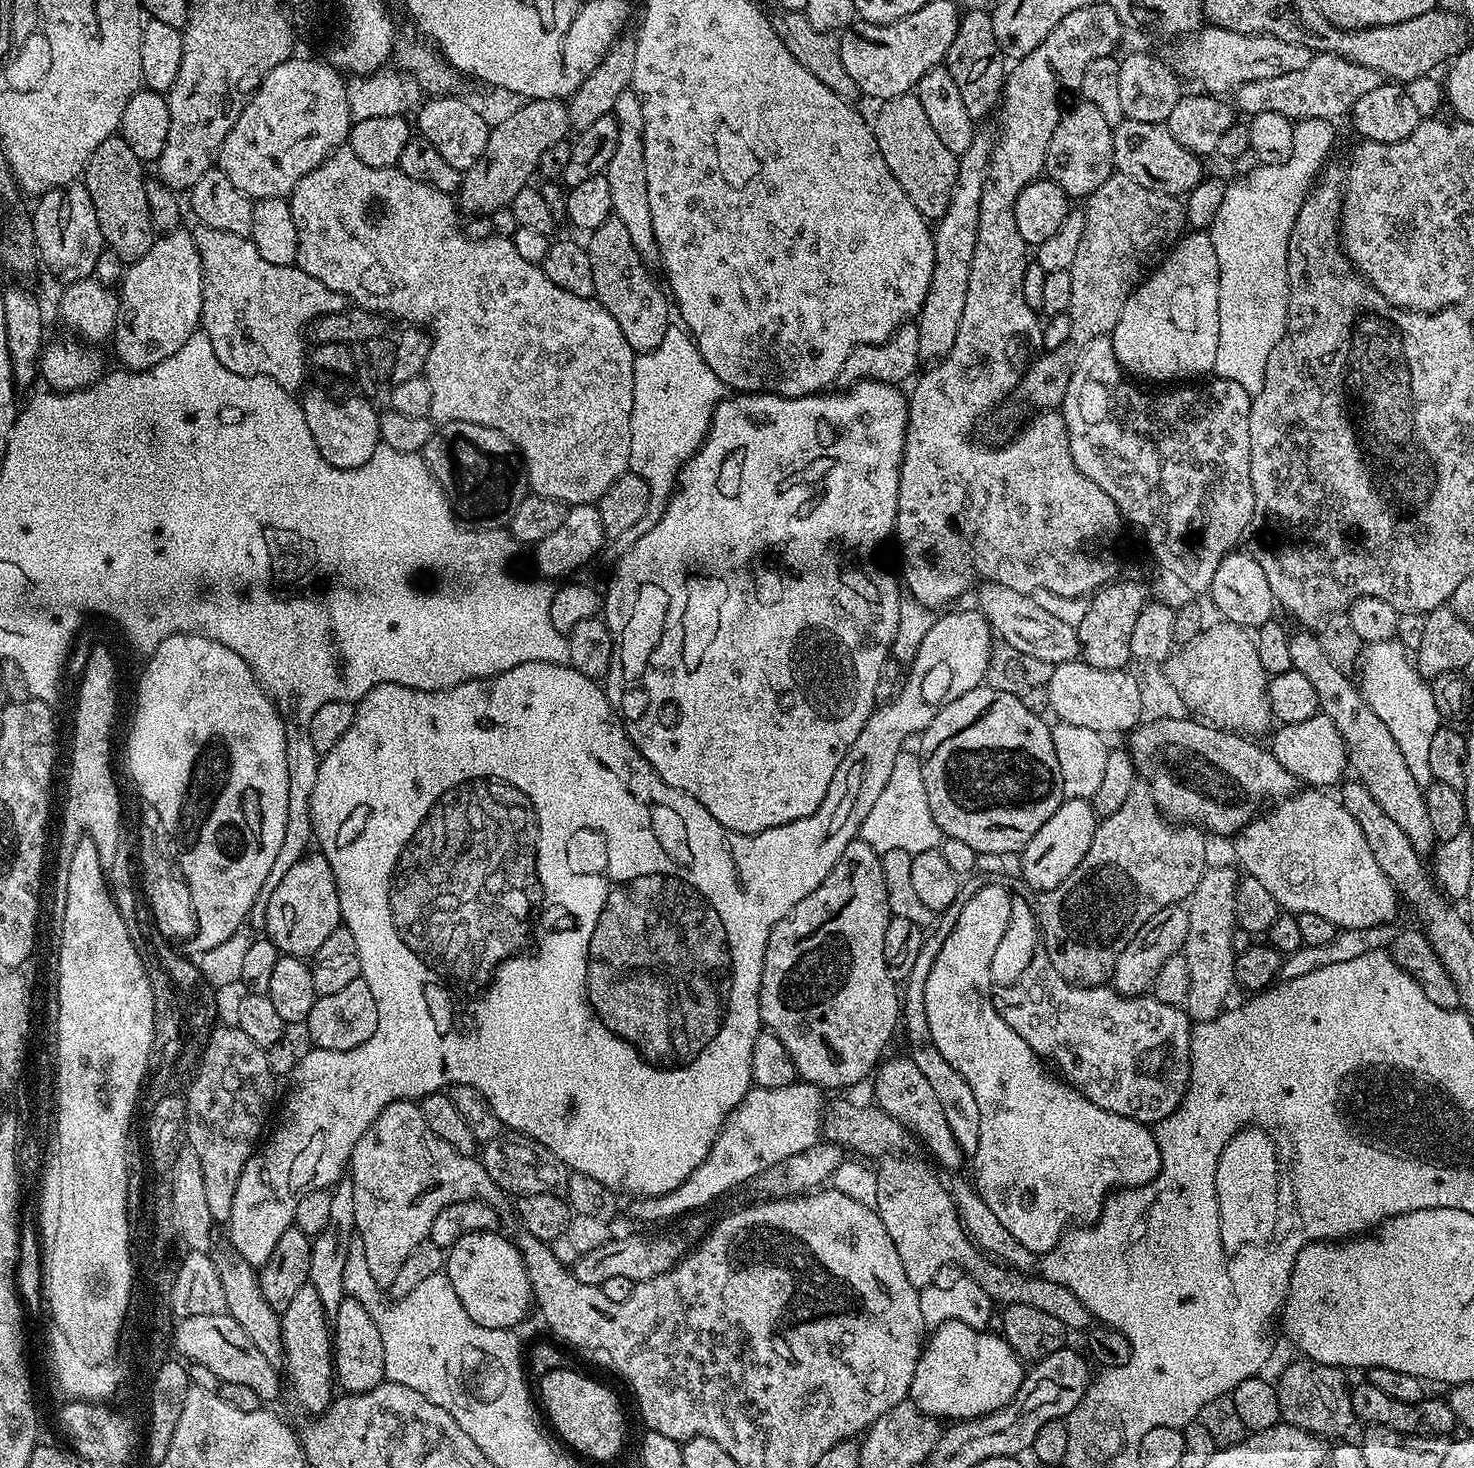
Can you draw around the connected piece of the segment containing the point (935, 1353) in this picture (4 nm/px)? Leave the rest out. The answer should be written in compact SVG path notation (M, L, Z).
M954 1320L934 1328L924 1351L920 1353L920 1361L914 1370L914 1382L910 1382L908 1391L910 1402L919 1412L933 1418L945 1416L948 1422L963 1422L973 1420L975 1416L996 1412L1015 1398L1026 1379L1025 1365L1004 1341L1003 1335L996 1333L995 1336L990 1331L971 1328L970 1325Z

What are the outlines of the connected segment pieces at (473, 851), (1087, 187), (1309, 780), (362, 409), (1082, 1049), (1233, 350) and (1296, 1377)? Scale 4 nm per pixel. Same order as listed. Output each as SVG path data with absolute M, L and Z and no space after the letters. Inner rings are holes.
M979 610L972 612L948 612L945 616L937 615L930 630L927 630L926 636L922 640L916 657L907 665L906 675L902 683L895 691L895 695L887 703L881 703L873 711L872 717L862 726L862 734L854 738L854 746L842 758L842 766L834 770L834 778L830 778L830 790L826 790L826 798L822 798L822 806L814 810L806 818L798 818L789 824L774 826L770 830L762 830L754 836L746 836L742 832L730 833L713 818L710 810L702 806L694 798L690 798L682 790L666 783L646 762L644 755L632 745L632 739L628 737L628 732L624 729L624 722L620 719L619 712L613 708L608 700L608 693L597 681L591 680L586 674L582 674L576 668L568 664L551 664L550 662L522 662L522 666L514 666L514 670L506 670L497 676L487 676L484 680L471 680L462 682L453 688L443 688L437 692L423 692L414 690L410 686L398 686L397 684L379 684L368 691L363 698L356 704L356 713L354 722L350 722L350 730L342 736L336 745L326 753L323 753L318 770L318 780L314 782L314 794L310 794L310 818L312 819L312 835L315 843L320 843L319 851L330 862L330 870L334 870L334 882L338 886L338 904L340 906L340 919L343 927L354 934L354 943L358 945L358 958L360 959L360 974L370 986L370 994L374 994L374 1002L378 1002L378 1026L374 1034L362 1046L354 1046L354 1050L345 1052L327 1052L325 1048L313 1047L312 1052L308 1052L299 1057L296 1061L296 1068L293 1070L290 1083L292 1089L288 1092L288 1101L284 1104L284 1117L280 1120L280 1125L271 1132L263 1141L262 1147L252 1153L252 1157L246 1162L242 1174L238 1178L238 1190L234 1190L234 1206L230 1210L230 1218L226 1221L226 1228L232 1235L230 1240L231 1247L236 1249L246 1262L254 1266L262 1266L274 1254L274 1246L278 1246L278 1238L282 1238L285 1230L293 1227L296 1219L296 1202L299 1197L305 1196L308 1192L313 1192L319 1188L331 1189L340 1183L349 1167L354 1146L358 1146L358 1138L370 1130L374 1118L382 1114L386 1106L395 1100L410 1100L419 1102L424 1097L443 1092L454 1084L465 1084L474 1086L488 1100L488 1105L498 1114L501 1125L513 1133L519 1133L531 1140L541 1143L546 1149L552 1151L558 1159L572 1172L585 1172L594 1182L602 1182L612 1192L623 1194L625 1192L628 1198L643 1198L646 1196L665 1196L670 1192L682 1186L686 1178L696 1169L706 1158L706 1154L711 1150L712 1143L716 1140L716 1135L720 1133L724 1126L724 1119L730 1115L738 1105L744 1100L744 1095L748 1093L749 1088L753 1087L752 1071L750 1070L750 1056L754 1050L754 1040L762 1031L762 1021L760 1019L760 983L762 982L762 970L764 969L764 959L766 958L766 942L770 942L770 930L806 894L814 894L822 882L834 870L834 866L842 858L846 846L857 839L860 834L862 822L866 822L866 814L870 814L870 809L874 807L874 802L878 802L878 794L890 782L890 770L894 770L894 762L900 757L902 749L905 747L904 739L907 736L915 737L923 733L925 728L930 726L934 717L943 710L954 698L962 698L970 690L981 687L985 683L984 675L990 662L990 654L994 643L994 633L988 624L988 619L984 617Z
M1077 102L1069 112L1067 109L1061 115L1058 126L1054 126L1054 135L1050 137L1050 146L1046 150L1044 172L1047 179L1062 186L1070 198L1091 196L1114 171L1113 127L1096 107L1089 104Z
M1317 714L1306 718L1306 722L1280 724L1271 736L1270 751L1274 758L1278 758L1278 762L1282 762L1282 766L1286 766L1286 770L1290 770L1290 774L1294 774L1301 785L1328 790L1331 784L1341 783L1340 775L1344 768L1346 772L1349 767L1348 751L1342 734L1338 734L1338 726L1334 726L1328 716Z
M309 387L308 393L305 391L302 396L302 407L306 426L310 426L310 434L314 434L314 446L330 462L330 466L335 468L357 468L366 462L370 462L370 454L374 454L376 448L381 447L380 443L380 412L372 409L372 404L368 400L363 400L357 394L349 395L347 398L337 398L322 388Z
M1040 942L1028 964L1028 968L1023 972L1021 979L1011 989L1012 993L1012 1016L1011 1026L1016 1033L1021 1033L1027 1038L1028 1044L1037 1053L1043 1054L1045 1057L1050 1055L1056 1059L1056 1064L1061 1068L1059 1071L1062 1073L1063 1079L1072 1087L1080 1091L1090 1102L1094 1102L1094 1106L1102 1106L1102 1110L1110 1110L1114 1114L1122 1114L1126 1118L1134 1118L1140 1124L1155 1126L1160 1121L1165 1120L1173 1110L1179 1106L1182 1099L1183 1092L1188 1089L1188 1075L1190 1074L1190 1060L1188 1058L1188 1051L1190 1050L1190 1042L1192 1041L1192 1028L1190 1027L1190 1017L1183 1007L1167 1004L1166 1002L1158 1002L1150 994L1143 996L1120 996L1116 989L1111 986L1081 986L1070 984L1066 982L1058 970L1055 970L1053 963L1050 962L1049 956L1046 954L1045 946ZM1172 1036L1176 1036L1176 1088L1171 1088L1166 1081L1160 1076L1155 1076L1146 1065L1140 1064L1140 1059L1143 1056L1148 1056L1155 1050L1159 1044L1168 1044L1172 1040Z
M1331 120L1299 121L1294 130L1292 157L1278 166L1256 166L1241 180L1231 181L1212 227L1207 229L1220 267L1220 321L1214 372L1219 379L1238 382L1251 397L1262 390L1266 358L1270 358L1270 350L1278 346L1288 325L1290 230L1300 203L1321 171L1320 163L1327 158L1336 140L1336 126Z
M1299 1358L1275 1381L1280 1418L1285 1424L1293 1424L1321 1438L1344 1438L1357 1423L1352 1405L1350 1383L1341 1369L1329 1364L1319 1364L1307 1358Z

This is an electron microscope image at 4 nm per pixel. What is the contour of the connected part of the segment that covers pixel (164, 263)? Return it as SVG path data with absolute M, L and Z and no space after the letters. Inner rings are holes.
M177 230L167 234L160 234L153 239L150 250L142 254L142 258L131 261L125 267L124 279L118 285L120 297L120 316L116 319L116 356L121 360L125 369L133 372L143 372L146 368L158 366L170 354L182 350L186 342L201 327L202 314L202 258L198 254L198 246L194 238L187 231Z

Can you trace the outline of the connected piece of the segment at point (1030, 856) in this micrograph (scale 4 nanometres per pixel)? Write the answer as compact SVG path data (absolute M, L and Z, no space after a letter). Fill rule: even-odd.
M1065 799L1064 803L1046 818L1042 830L1030 838L1030 842L1019 853L1020 872L1024 880L1033 888L1033 893L1039 894L1046 890L1054 890L1058 882L1066 882L1070 874L1074 874L1074 866L1086 858L1086 850L1090 850L1090 842L1094 838L1094 830L1098 823L1096 811L1086 800Z

